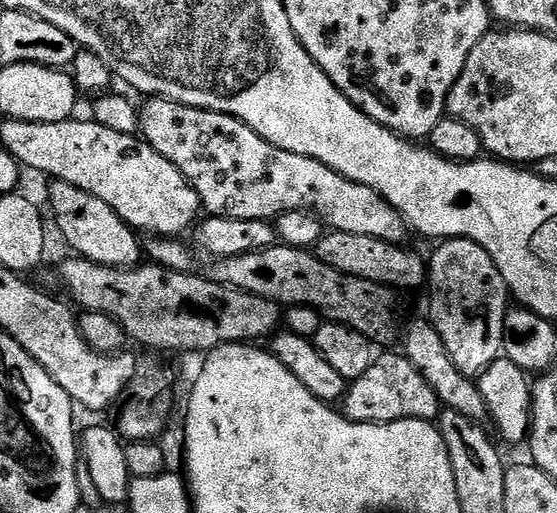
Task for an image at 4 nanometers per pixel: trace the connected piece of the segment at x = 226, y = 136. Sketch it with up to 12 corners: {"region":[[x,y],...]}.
{"region":[[141,103],[141,137],[215,218],[306,210],[405,243],[402,213],[231,114]]}

